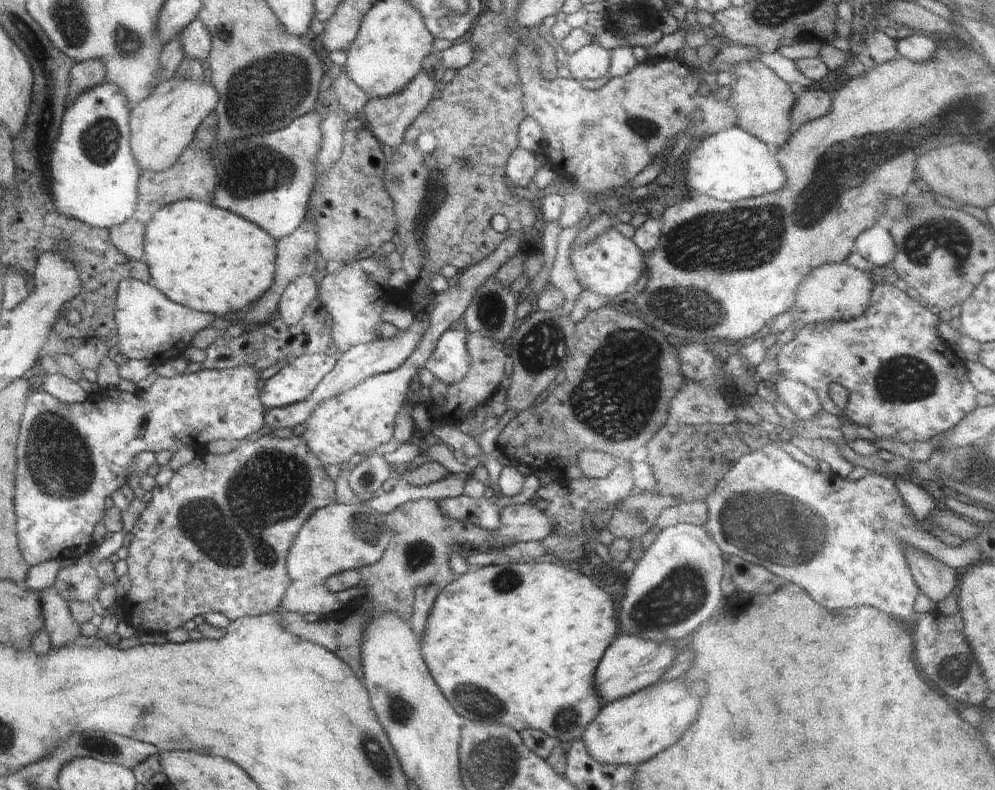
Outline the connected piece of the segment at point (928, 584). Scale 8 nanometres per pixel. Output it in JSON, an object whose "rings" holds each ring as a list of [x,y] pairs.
{"rings":[[[908,549],[905,554],[914,582],[930,600],[938,604],[957,592],[960,576],[954,568],[917,549]]]}

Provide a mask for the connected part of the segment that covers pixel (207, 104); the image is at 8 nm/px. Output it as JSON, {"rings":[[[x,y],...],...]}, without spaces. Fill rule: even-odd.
{"rings":[[[178,75],[171,80],[158,83],[149,99],[144,100],[129,112],[129,128],[134,128],[134,151],[138,152],[138,164],[142,171],[160,173],[170,169],[182,152],[193,141],[195,133],[202,121],[215,110],[219,104],[218,92],[214,86],[201,80],[180,78]]]}

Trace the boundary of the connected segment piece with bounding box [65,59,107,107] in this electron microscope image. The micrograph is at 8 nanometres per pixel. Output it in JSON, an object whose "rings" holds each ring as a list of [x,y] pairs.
{"rings":[[[88,60],[77,63],[68,72],[68,89],[65,97],[65,107],[70,107],[82,94],[105,82],[107,72],[103,63],[98,60]]]}

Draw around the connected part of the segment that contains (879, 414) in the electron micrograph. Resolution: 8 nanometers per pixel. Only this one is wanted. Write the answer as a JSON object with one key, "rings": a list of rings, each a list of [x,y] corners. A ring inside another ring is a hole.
{"rings":[[[891,284],[877,285],[873,289],[873,298],[871,304],[863,316],[858,319],[842,323],[819,323],[818,325],[807,325],[802,329],[797,330],[797,334],[792,340],[784,339],[784,344],[780,347],[777,357],[779,372],[783,379],[802,382],[805,386],[813,389],[822,404],[822,409],[837,417],[845,417],[850,423],[858,427],[866,427],[872,431],[878,439],[892,438],[892,440],[904,443],[910,442],[926,442],[945,431],[952,429],[956,424],[959,424],[966,414],[972,413],[979,405],[976,401],[978,392],[967,378],[967,370],[964,367],[964,360],[957,355],[953,347],[949,346],[936,334],[936,326],[940,323],[940,318],[933,315],[929,306],[921,303],[914,295],[903,292],[892,286]],[[831,383],[842,385],[848,390],[848,405],[844,411],[839,410],[829,396],[829,388]]]}

